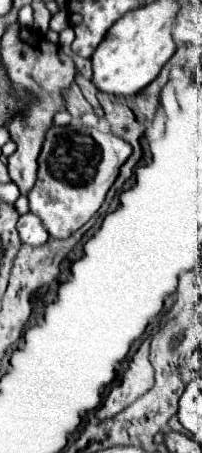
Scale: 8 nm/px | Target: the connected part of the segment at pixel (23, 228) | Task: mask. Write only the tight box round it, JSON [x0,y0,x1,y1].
[16,213,48,247]

